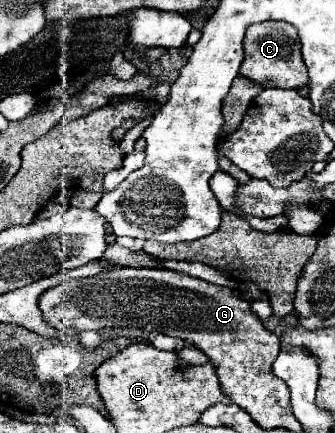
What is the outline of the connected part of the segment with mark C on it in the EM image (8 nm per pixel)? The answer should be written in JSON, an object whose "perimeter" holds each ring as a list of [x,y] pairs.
{"perimeter":[[[260,22],[252,24],[244,36],[244,62],[240,74],[252,78],[262,88],[300,88],[308,84],[308,70],[302,62],[298,32],[288,22]]]}

